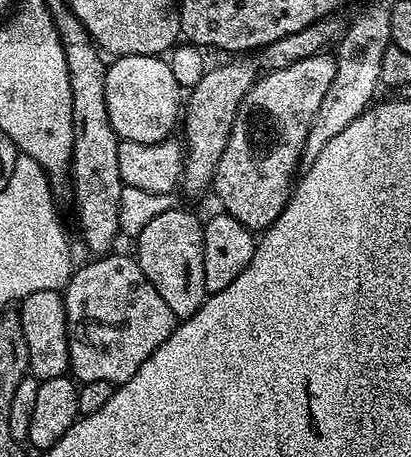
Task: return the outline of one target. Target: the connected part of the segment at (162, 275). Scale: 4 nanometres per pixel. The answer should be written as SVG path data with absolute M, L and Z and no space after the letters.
M173 207L154 215L142 231L135 234L136 250L134 256L142 267L146 279L154 283L154 291L162 295L166 307L178 319L194 315L202 307L206 296L204 287L204 221L196 218L188 209Z

